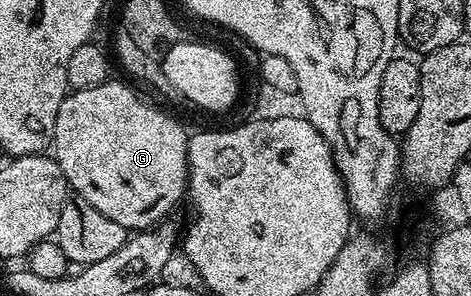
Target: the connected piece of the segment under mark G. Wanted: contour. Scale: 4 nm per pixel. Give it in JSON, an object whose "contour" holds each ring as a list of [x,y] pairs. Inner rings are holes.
{"contour":[[[111,79],[96,87],[88,87],[87,89],[75,89],[67,92],[66,98],[60,103],[60,111],[56,111],[56,127],[54,128],[54,140],[52,142],[52,156],[58,162],[60,171],[64,171],[64,179],[67,186],[77,196],[84,198],[88,203],[92,203],[92,207],[96,207],[96,211],[100,211],[100,215],[108,215],[108,219],[113,219],[115,223],[120,223],[120,227],[124,227],[128,231],[145,231],[153,229],[174,209],[174,204],[178,200],[185,198],[188,193],[188,151],[186,143],[188,133],[182,130],[182,125],[174,117],[169,117],[166,113],[161,113],[158,109],[153,109],[150,105],[145,105],[128,86],[125,80],[117,81]]]}

